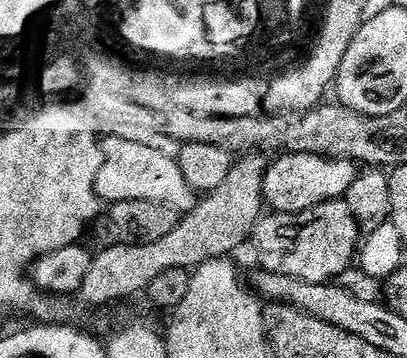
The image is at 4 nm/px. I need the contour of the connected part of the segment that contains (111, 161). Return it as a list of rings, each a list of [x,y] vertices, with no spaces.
[[[115,135],[112,139],[102,140],[103,160],[95,182],[100,200],[107,205],[126,199],[153,201],[164,203],[166,207],[172,207],[180,213],[192,211],[197,202],[197,195],[189,181],[185,181],[185,173],[181,173],[178,158],[157,153],[157,149],[149,149],[149,145],[141,145],[138,138],[127,138],[131,139],[122,139],[121,136]]]

